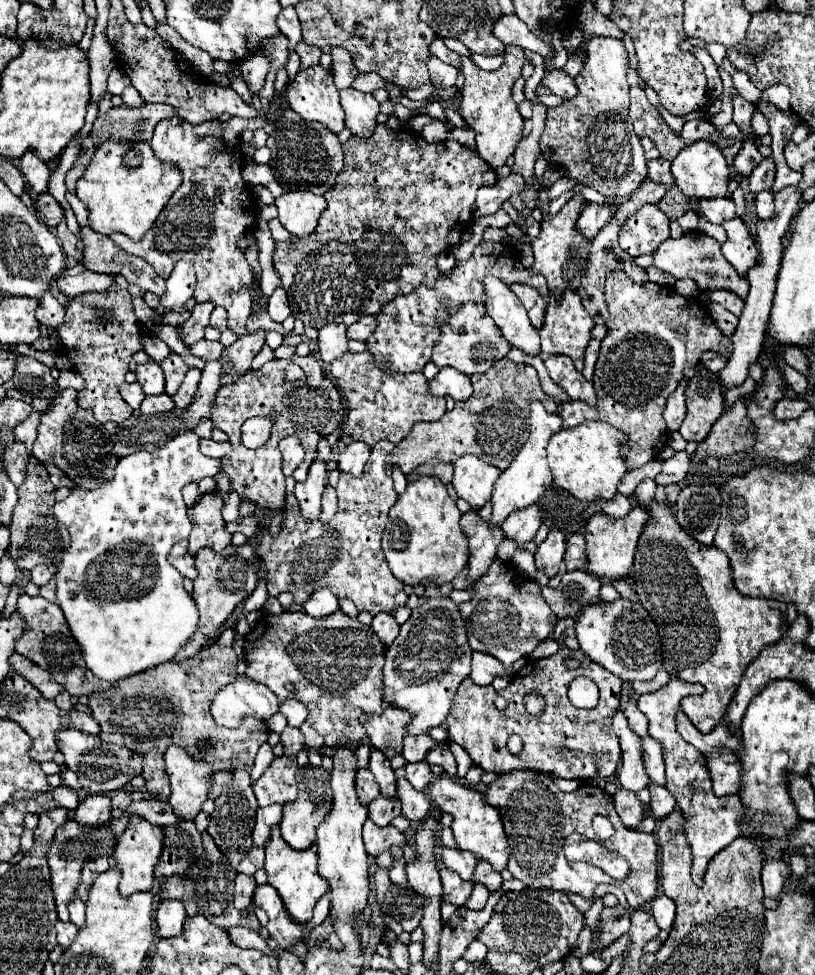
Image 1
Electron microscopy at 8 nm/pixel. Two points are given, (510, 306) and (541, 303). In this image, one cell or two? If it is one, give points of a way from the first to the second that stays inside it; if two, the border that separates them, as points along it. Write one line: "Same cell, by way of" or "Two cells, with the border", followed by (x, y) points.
Two cells, with the border (510, 285), (511, 290), (523, 303), (531, 324), (538, 329)

